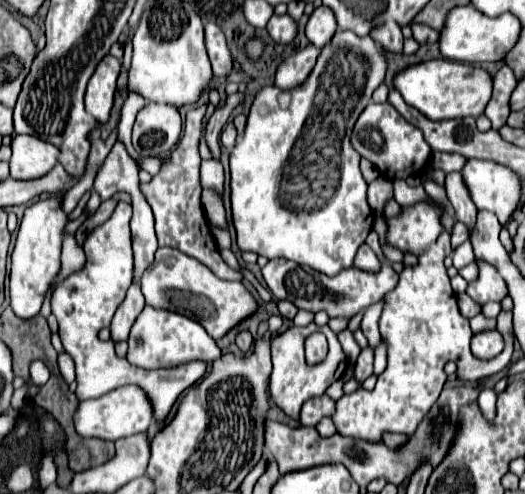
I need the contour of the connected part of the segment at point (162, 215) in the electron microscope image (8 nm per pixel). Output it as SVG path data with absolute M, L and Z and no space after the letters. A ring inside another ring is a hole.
M204 105L196 107L196 109L190 109L186 113L184 129L182 129L182 135L180 135L180 141L178 141L176 149L170 153L168 161L162 163L160 171L152 177L152 181L140 185L140 189L142 189L142 193L146 195L146 201L152 207L160 247L174 247L174 249L198 259L220 279L242 281L242 275L238 271L234 271L232 267L228 267L224 263L224 259L220 257L218 247L216 247L216 239L210 233L210 225L206 221L206 215L204 215L204 209L202 209L202 203L200 203L202 187L200 187L200 153L198 153L198 145L200 145L200 139L202 139L202 119L204 119L204 115L206 115Z

